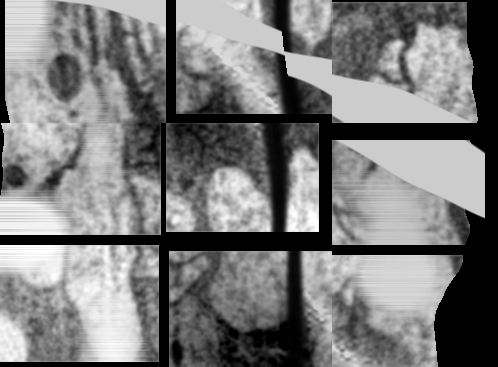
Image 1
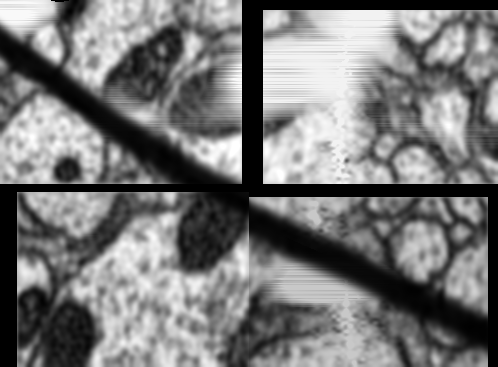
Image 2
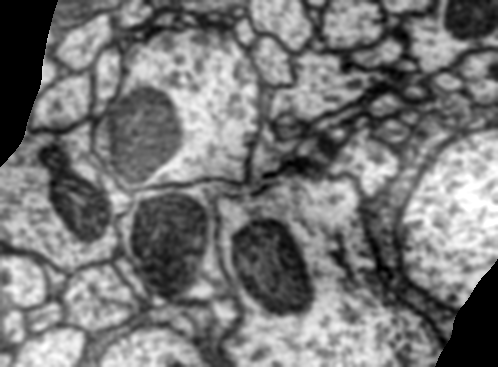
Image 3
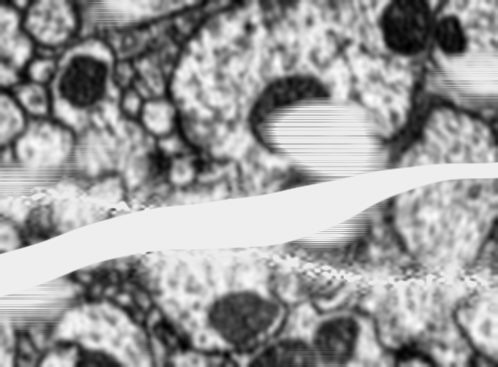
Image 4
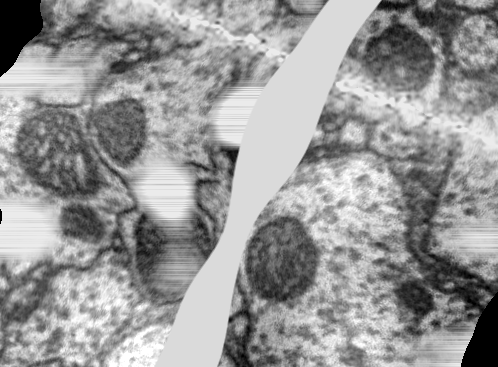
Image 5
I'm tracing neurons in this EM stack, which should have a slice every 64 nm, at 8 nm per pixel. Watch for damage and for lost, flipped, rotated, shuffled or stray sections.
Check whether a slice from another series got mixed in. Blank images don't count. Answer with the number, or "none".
1

